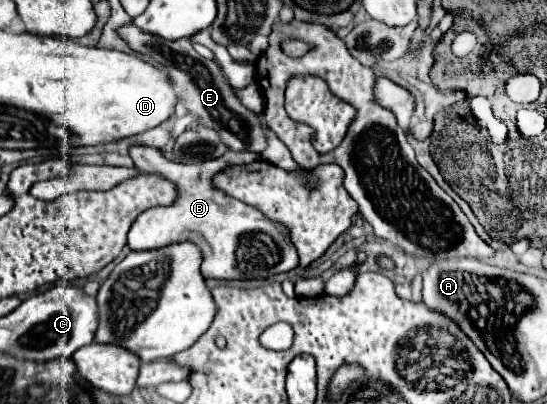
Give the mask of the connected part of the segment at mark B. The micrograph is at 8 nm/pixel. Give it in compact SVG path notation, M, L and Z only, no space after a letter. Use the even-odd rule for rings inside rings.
M131 147L132 168L111 167L105 165L76 165L71 167L66 176L59 176L47 181L39 181L31 187L31 195L43 201L51 201L65 191L107 191L119 185L125 179L137 177L139 173L161 173L167 177L177 189L177 199L167 207L151 207L143 215L139 215L129 231L129 247L133 251L157 249L171 245L175 241L195 241L203 251L203 277L217 279L259 279L271 277L277 273L287 273L299 263L299 255L295 245L291 243L291 233L285 225L267 219L259 209L239 203L229 197L221 189L213 185L213 175L221 173L221 169L229 169L233 165L249 165L257 161L259 155L251 151L227 151L223 157L181 165L169 161L161 155L159 149L153 147Z

